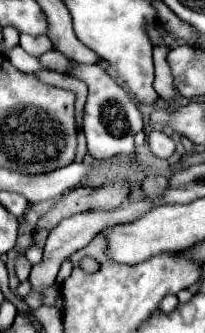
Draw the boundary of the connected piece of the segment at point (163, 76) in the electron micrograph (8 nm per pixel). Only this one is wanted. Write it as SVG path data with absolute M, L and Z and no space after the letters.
M159 45L153 51L153 59L155 59L155 81L153 87L157 91L157 95L165 101L171 101L175 97L179 97L177 89L173 89L173 75L169 73L169 63L167 63L167 55L169 55L169 47Z

